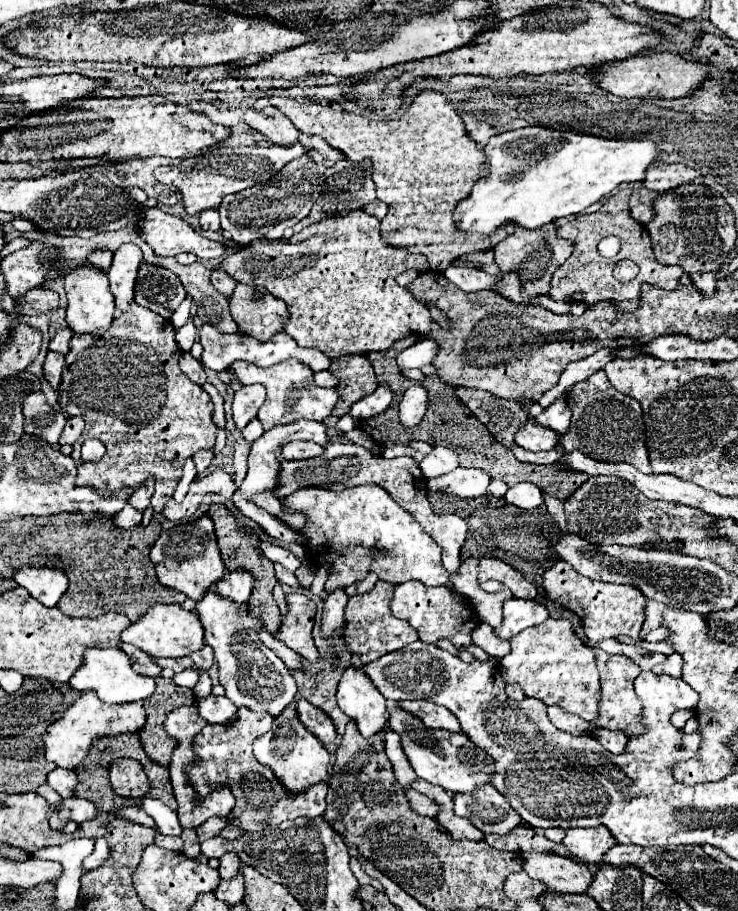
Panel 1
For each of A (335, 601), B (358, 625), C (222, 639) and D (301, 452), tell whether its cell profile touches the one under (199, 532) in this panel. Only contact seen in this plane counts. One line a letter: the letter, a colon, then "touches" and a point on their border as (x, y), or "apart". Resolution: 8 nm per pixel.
A: apart
B: apart
C: touches (204, 594)
D: apart

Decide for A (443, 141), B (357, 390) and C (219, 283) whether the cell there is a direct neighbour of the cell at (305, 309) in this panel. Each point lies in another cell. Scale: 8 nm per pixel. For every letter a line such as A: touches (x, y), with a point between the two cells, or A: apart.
A: touches (402, 247)
B: touches (348, 354)
C: touches (227, 274)

